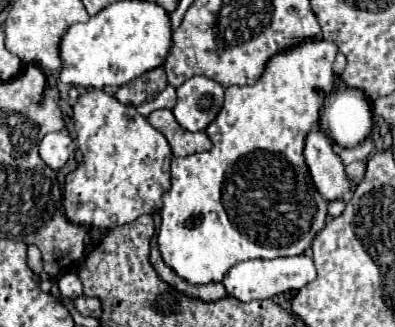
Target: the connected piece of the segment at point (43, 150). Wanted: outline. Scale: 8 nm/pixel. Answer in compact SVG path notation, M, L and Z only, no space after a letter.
M66 129L48 133L48 135L40 141L40 157L42 157L42 161L44 161L48 167L52 167L54 171L58 171L58 169L72 157L74 151L76 151L76 145L74 145L74 141L70 139L70 135L68 135Z

